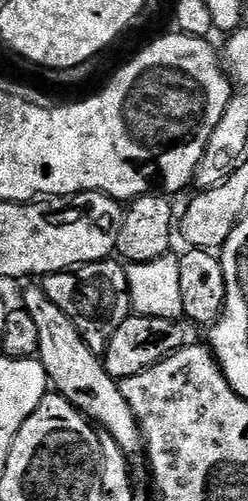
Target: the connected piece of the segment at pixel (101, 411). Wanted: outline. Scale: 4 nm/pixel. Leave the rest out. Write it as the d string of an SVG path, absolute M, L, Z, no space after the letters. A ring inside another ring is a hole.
M36 284L24 294L22 308L30 312L38 327L39 359L48 373L48 381L54 387L55 393L61 394L81 414L87 416L97 427L110 432L114 440L128 455L136 456L142 450L142 435L140 421L134 416L130 404L120 391L120 382L110 377L106 372L101 355L94 353L88 347L84 335L72 323L72 318L46 296L43 285Z

